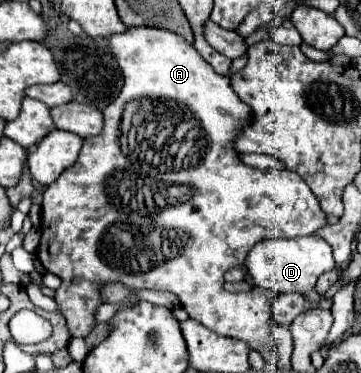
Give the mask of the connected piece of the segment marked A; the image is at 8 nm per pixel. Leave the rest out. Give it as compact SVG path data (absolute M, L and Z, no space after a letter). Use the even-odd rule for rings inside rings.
M133 27L121 35L111 35L109 47L117 57L117 63L125 77L121 95L103 111L105 127L101 135L87 137L83 141L77 163L65 169L61 177L45 189L41 205L41 243L37 255L41 265L61 279L61 287L55 291L55 301L67 321L69 335L87 337L97 325L95 311L103 303L101 289L107 283L121 283L131 291L169 291L179 297L181 307L185 307L189 317L199 321L207 329L225 337L241 339L251 349L263 351L265 355L273 353L273 349L279 347L277 339L271 335L271 303L275 301L275 293L271 295L271 291L263 288L260 291L260 287L252 288L249 293L227 293L223 289L223 273L235 265L243 265L253 245L267 237L313 235L317 229L325 227L327 221L325 213L319 207L319 201L311 191L305 191L301 197L303 205L299 207L299 185L307 183L297 173L255 169L239 159L233 143L237 135L249 125L251 109L231 89L229 77L217 75L213 67L183 37L163 29ZM137 177L155 179L157 187L161 187L161 193L167 199L167 205L163 209L157 209L155 213L143 213L143 207L135 197ZM115 223L139 225L143 229L177 229L187 235L187 241L179 255L153 265L147 273L143 273L139 265L131 265L129 259L133 259L133 255L125 255L123 227L115 227Z

